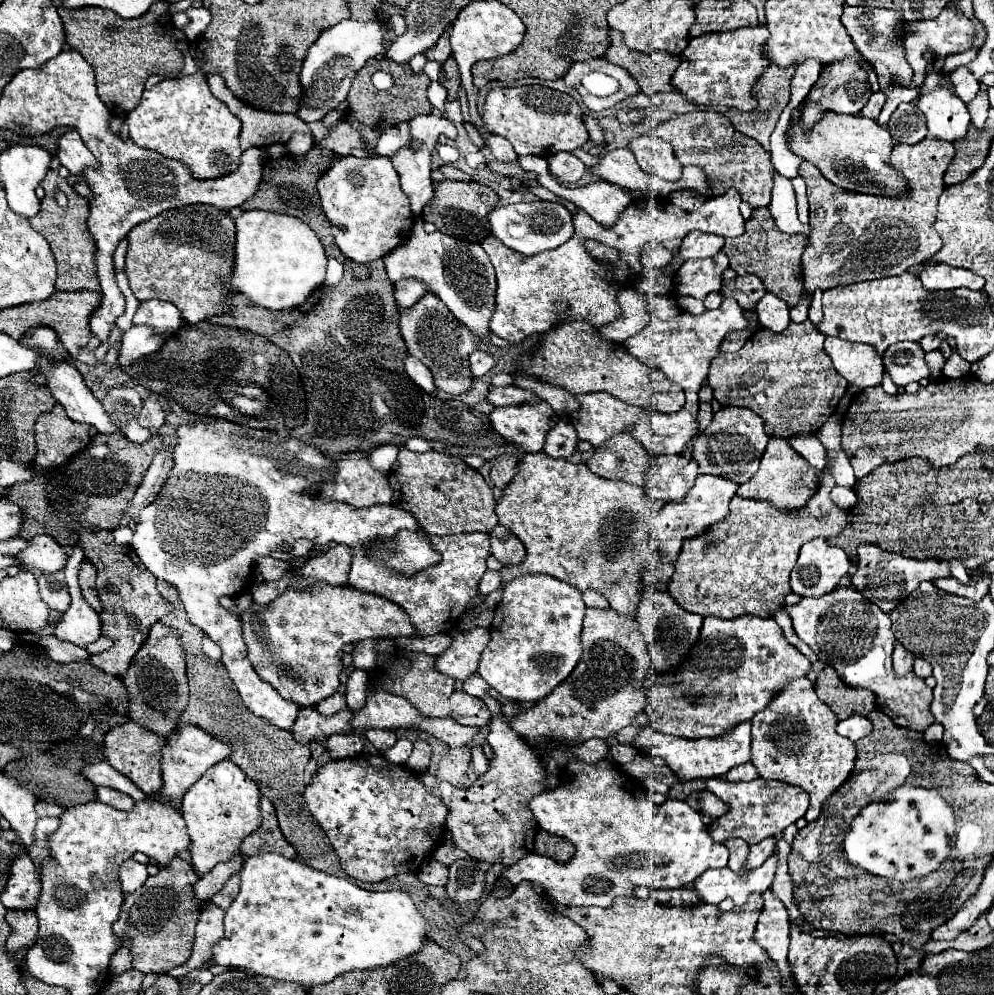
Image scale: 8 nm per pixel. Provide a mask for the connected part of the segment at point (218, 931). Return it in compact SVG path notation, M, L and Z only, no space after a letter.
M205 905L199 917L199 923L195 927L195 943L193 953L181 967L175 967L171 971L173 977L183 979L193 969L199 969L211 959L211 947L223 937L223 917L225 911L217 911L217 905Z

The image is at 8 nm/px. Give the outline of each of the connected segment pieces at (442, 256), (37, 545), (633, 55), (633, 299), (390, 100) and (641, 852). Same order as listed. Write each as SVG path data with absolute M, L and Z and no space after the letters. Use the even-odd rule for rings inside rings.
M415 217L409 239L385 255L385 269L391 283L399 279L423 281L429 291L433 291L449 307L449 311L479 337L481 343L489 343L487 331L489 319L495 311L497 281L493 265L481 245L463 243L461 239L453 239L441 231L425 233L423 219Z
M35 535L29 541L29 547L23 553L19 553L17 557L25 567L29 567L29 571L39 569L43 573L53 573L53 571L61 571L65 567L67 549L61 547L49 535Z
M609 29L609 39L611 39L611 45L605 51L605 59L629 71L645 95L675 91L675 87L671 85L671 75L681 63L679 57L663 53L663 51L653 55L637 53L625 47L623 35L615 29Z
M621 289L617 293L617 303L621 307L619 319L615 319L615 323L609 323L607 327L597 329L597 335L605 341L623 343L625 339L629 339L637 331L641 331L645 327L645 323L651 319L651 315L647 313L645 295L639 291Z
M369 59L365 63L365 67L359 71L359 75L353 79L353 85L351 85L351 91L347 95L347 103L349 103L349 109L347 109L347 115L345 115L345 121L349 121L357 131L359 135L363 135L363 141L367 143L367 153L369 155L375 155L375 145L377 145L377 139L389 131L391 127L403 123L403 121L409 121L417 115L427 115L433 111L433 105L427 101L427 85L429 85L429 79L425 73L413 73L409 63L391 63L391 59ZM375 71L385 71L389 73L393 79L395 79L395 85L389 89L389 91L377 91L371 83L371 75Z
M571 759L563 769L563 773L559 773L559 777L561 783L555 789L535 795L527 807L531 809L539 829L563 837L575 845L577 851L573 859L559 865L549 857L525 855L523 859L519 859L519 863L505 867L501 871L499 881L503 881L505 885L491 889L493 897L507 897L507 881L511 885L519 885L521 881L537 881L543 885L549 899L553 899L559 905L611 907L617 895L633 895L635 887L641 885L655 889L683 887L691 885L707 869L727 867L729 851L725 849L723 843L715 843L711 839L699 811L691 809L683 800L667 798L663 805L653 805L649 797L641 799L641 793L629 791L629 777L617 767L611 767L607 759L601 759L591 765L579 759Z

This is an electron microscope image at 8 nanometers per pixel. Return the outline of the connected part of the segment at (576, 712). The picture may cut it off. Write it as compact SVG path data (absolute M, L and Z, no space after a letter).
M587 609L583 631L583 657L571 675L533 709L519 713L509 723L527 741L543 737L547 741L587 741L593 737L607 739L619 729L631 725L631 719L645 707L645 681L651 659L639 631L635 615L619 615L605 609Z

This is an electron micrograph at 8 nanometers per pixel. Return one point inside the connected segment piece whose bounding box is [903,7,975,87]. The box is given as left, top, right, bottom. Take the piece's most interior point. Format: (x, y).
(951, 32)

